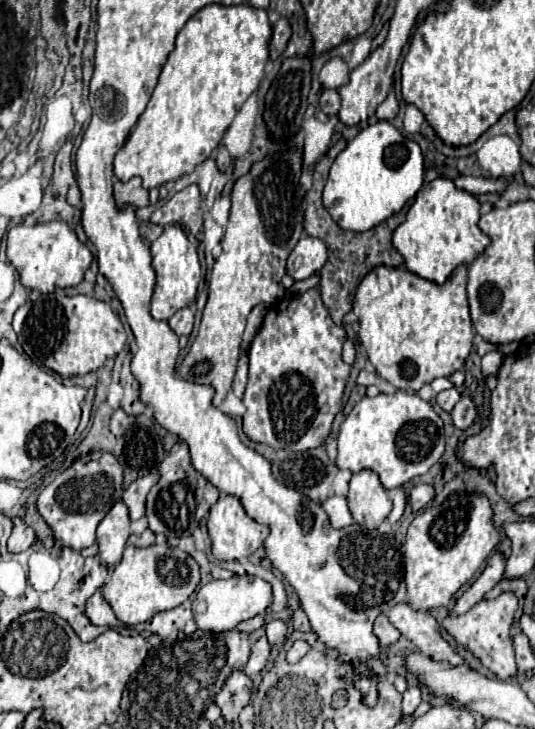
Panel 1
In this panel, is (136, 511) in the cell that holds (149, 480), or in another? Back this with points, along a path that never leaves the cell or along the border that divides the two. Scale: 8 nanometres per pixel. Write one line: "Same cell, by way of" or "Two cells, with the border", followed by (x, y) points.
Same cell, by way of (142, 496)

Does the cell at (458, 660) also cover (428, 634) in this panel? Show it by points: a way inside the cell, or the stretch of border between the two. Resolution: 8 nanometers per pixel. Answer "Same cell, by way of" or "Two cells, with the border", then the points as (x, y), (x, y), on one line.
Same cell, by way of (440, 648)

